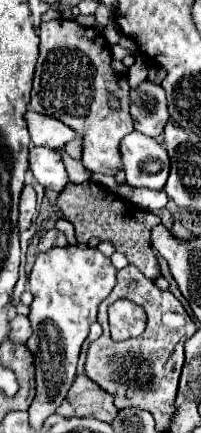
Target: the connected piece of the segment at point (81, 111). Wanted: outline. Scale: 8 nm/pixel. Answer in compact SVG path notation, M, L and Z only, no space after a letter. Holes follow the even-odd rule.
M64 18L42 22L36 28L36 32L40 36L40 54L38 54L38 64L36 64L36 72L34 72L30 108L34 112L54 116L56 120L70 126L78 136L82 136L82 164L90 172L116 174L122 168L120 152L118 152L120 138L124 138L128 132L132 132L134 124L132 124L132 116L130 116L130 88L128 88L126 76L116 74L110 68L112 54L110 54L110 46L108 46L104 34L100 34L96 28L82 28L76 20L64 20ZM108 92L114 92L122 100L120 112L110 112L110 108L106 104Z

